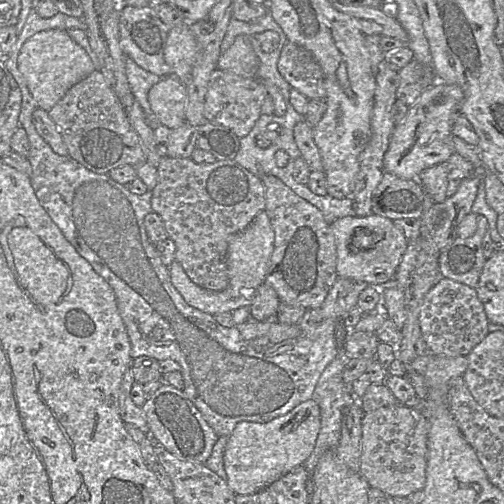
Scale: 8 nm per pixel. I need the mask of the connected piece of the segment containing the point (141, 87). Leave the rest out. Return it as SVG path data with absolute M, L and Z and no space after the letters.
M127 56L125 57L125 73L130 90L144 114L152 114L149 104L149 91L163 77L145 70Z

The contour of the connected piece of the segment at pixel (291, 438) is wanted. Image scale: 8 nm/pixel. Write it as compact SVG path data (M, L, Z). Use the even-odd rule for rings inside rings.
M314 399L300 403L285 415L266 423L239 422L228 437L223 453L226 482L235 494L259 492L311 455L320 430L320 408Z

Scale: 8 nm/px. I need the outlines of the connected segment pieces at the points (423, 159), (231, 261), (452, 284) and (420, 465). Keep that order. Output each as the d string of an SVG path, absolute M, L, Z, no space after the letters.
M436 81L422 92L409 107L405 118L395 125L388 149L384 155L384 169L403 179L417 179L426 168L447 162L455 152L452 140L452 123L460 113L464 99L461 87Z
M260 211L247 228L231 237L228 247L229 284L222 291L205 289L195 284L178 261L169 266L172 284L190 306L215 315L252 304L257 288L264 282L270 267L270 257L274 249L275 233L266 211Z
M445 277L425 295L419 324L428 353L443 357L467 356L489 333L489 320L476 288Z
M401 403L364 413L359 473L370 487L392 497L423 490L427 465L427 423L419 409Z

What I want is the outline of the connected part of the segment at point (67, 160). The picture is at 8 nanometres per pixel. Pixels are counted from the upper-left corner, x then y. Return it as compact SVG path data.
M16 66L14 78L15 81L20 89L21 92L21 109L20 109L20 115L19 115L19 125L20 127L24 128L29 140L29 152L28 152L28 160L31 164L32 167L32 173L31 173L31 185L34 189L35 195L41 204L41 206L45 209L47 214L50 216L52 221L56 224L56 226L60 229L62 234L64 234L63 231L67 231L67 224L63 221L63 219L58 216L56 211L50 211L50 209L47 206L44 206L45 202L49 202L49 200L52 203L57 204L56 200L72 200L73 197L65 197L65 198L60 198L62 192L62 186L68 186L68 189L73 189L73 182L74 181L80 181L78 186L76 187L76 191L81 187L82 184L86 183L87 181L90 180L102 180L106 181L111 187L116 189L119 193L124 194L127 196L129 193L132 193L126 185L124 185L123 189L118 187L115 182L112 180L111 177L109 177L108 174L99 174L96 172L93 172L77 161L73 160L71 157L67 156L61 156L55 153L51 147L39 136L37 133L33 122L32 122L32 114L33 112L37 109L37 104L35 100L33 99L26 81L21 74L21 72L18 69L18 66Z

